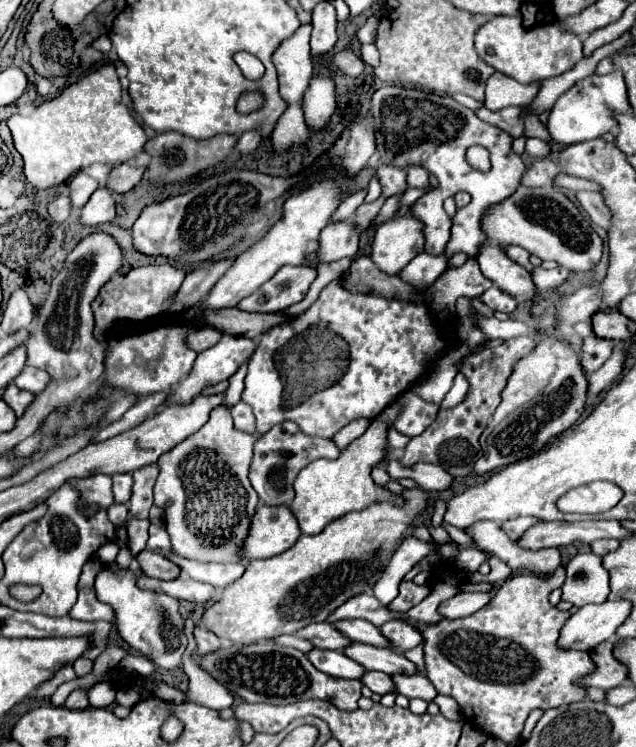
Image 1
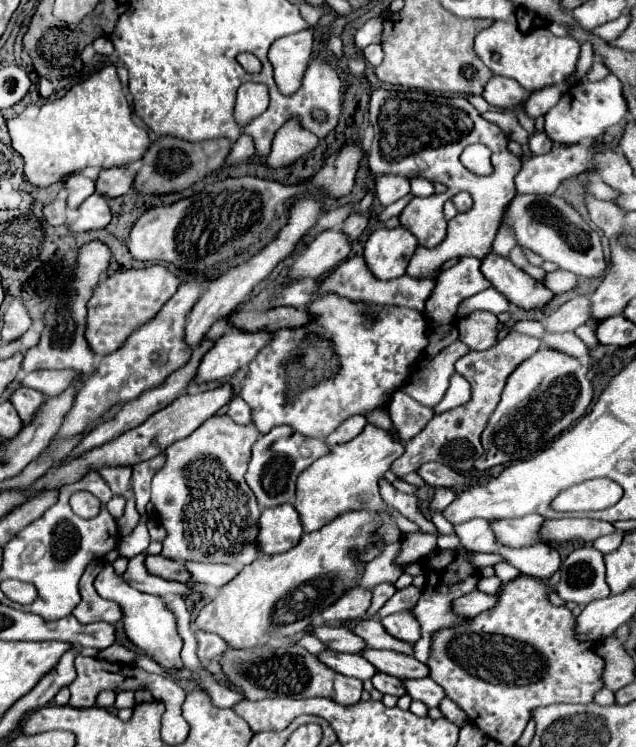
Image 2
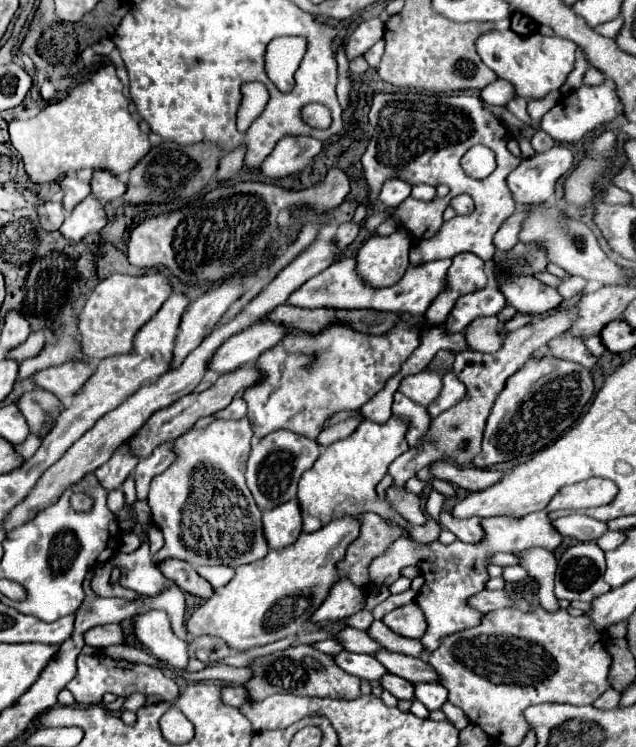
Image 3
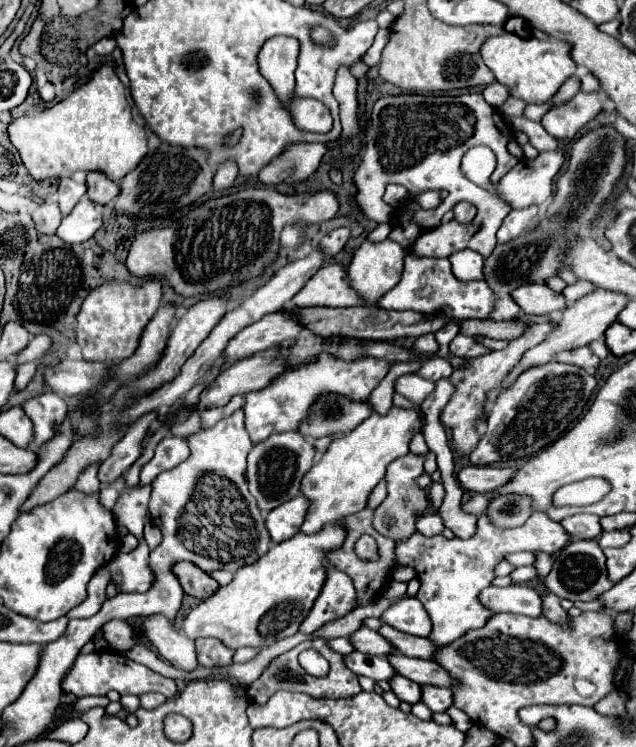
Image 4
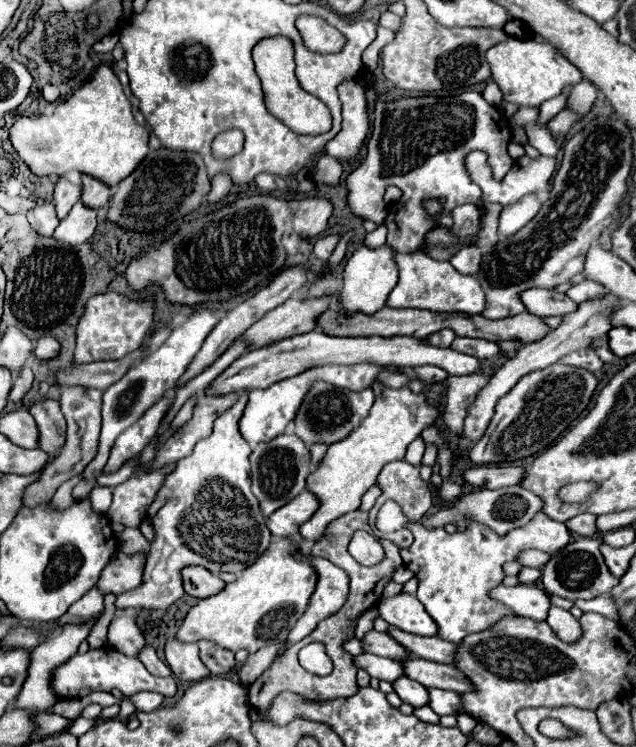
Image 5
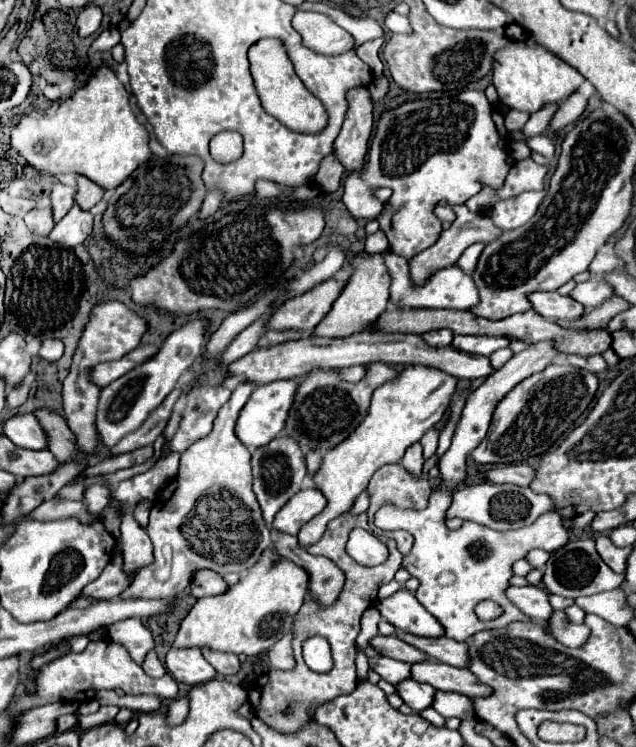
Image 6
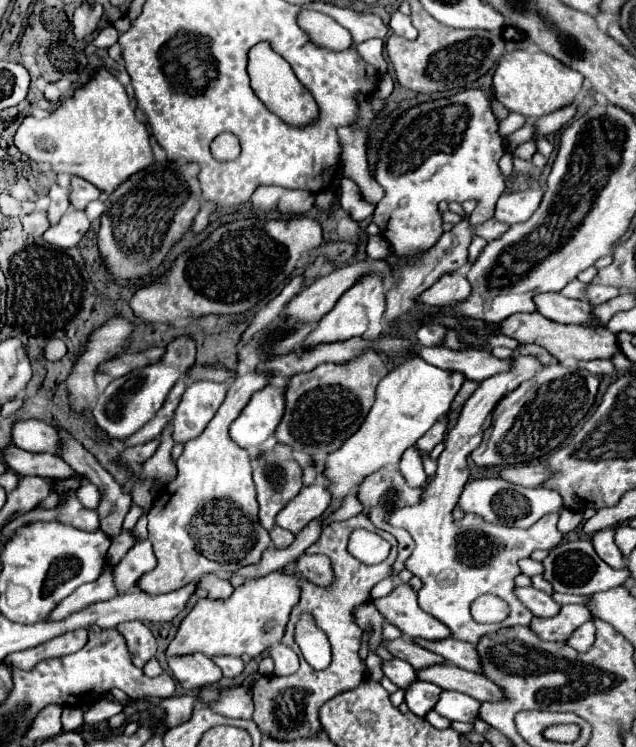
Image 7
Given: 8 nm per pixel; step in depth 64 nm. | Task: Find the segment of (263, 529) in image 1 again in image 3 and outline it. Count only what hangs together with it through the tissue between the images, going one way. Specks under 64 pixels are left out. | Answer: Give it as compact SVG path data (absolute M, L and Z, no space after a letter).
M298 500L280 504L280 508L264 512L262 524L264 524L264 538L270 550L282 550L294 544L302 532Z

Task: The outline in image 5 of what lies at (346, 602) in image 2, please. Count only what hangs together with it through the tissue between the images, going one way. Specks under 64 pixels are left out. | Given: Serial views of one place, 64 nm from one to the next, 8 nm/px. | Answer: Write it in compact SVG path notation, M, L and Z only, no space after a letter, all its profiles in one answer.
M308 556L306 560L316 568L318 584L310 598L308 612L304 612L288 636L290 646L308 636L320 620L332 616L332 612L338 612L344 600L348 600L348 574L342 568L316 556Z

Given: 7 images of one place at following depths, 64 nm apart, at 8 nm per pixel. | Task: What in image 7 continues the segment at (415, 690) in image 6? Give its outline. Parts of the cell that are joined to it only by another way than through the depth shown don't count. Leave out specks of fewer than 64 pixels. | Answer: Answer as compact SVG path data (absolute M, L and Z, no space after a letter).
M416 680L406 688L406 704L416 716L426 716L426 712L430 712L438 702L440 692L442 690L436 684Z

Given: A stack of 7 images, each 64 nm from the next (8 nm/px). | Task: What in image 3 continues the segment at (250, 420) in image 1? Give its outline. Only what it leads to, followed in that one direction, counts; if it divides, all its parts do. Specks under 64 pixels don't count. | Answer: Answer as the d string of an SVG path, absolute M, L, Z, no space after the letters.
M236 394L234 400L232 400L232 404L230 404L228 408L220 410L220 412L216 414L216 418L232 418L232 420L246 418L246 402L244 402L244 398L242 398L240 394Z

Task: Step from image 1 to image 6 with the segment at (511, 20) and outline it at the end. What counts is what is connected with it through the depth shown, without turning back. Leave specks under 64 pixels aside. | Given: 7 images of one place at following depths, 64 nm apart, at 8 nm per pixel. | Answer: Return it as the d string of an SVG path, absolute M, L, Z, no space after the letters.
M512 42L510 46L504 46L500 52L496 52L492 76L500 102L504 106L526 110L530 114L540 110L546 102L562 102L584 82L584 76L576 72L576 68L564 64L564 60L550 54L546 48L528 46L522 42Z

